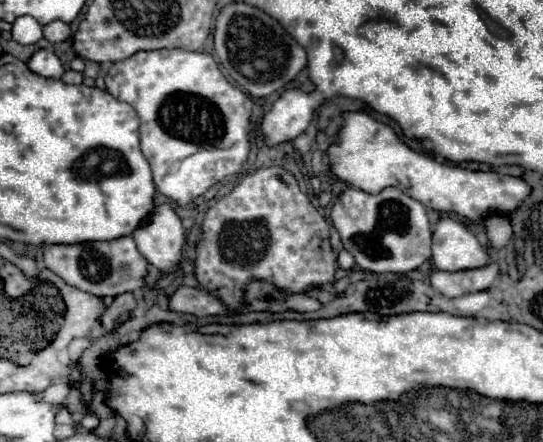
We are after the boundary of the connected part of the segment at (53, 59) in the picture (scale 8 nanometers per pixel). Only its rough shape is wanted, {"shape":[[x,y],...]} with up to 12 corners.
{"shape":[[35,51],[27,67],[41,77],[59,79],[65,73],[57,55]]}

